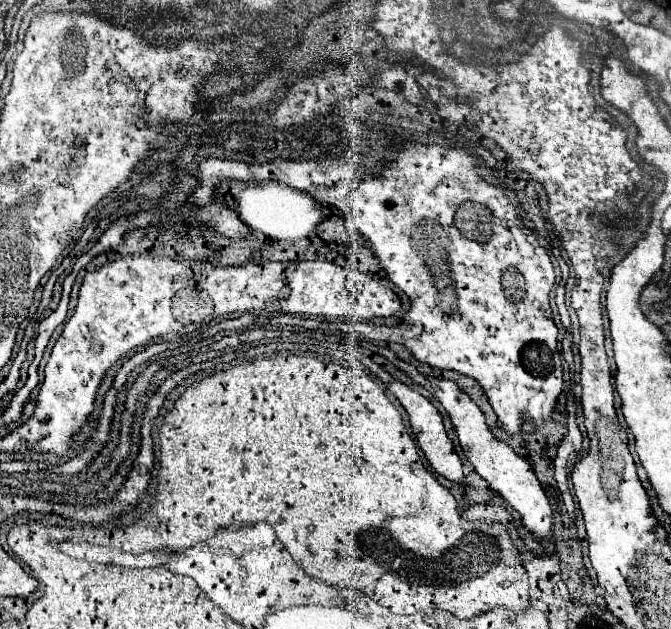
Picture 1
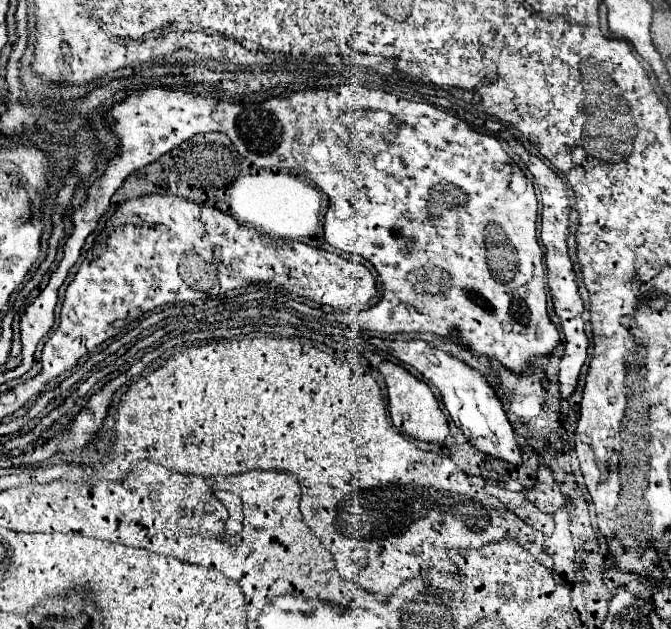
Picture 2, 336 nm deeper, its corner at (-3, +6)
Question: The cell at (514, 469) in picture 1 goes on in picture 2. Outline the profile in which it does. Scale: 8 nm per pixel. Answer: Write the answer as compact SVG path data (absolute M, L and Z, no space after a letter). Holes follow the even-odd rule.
M431 347L431 383L439 389L453 423L465 433L469 441L473 441L477 449L513 465L521 465L521 453L515 441L515 431L507 421L507 415L495 395L495 389L477 369L469 367L467 363L459 361L449 353L437 353L437 349Z

